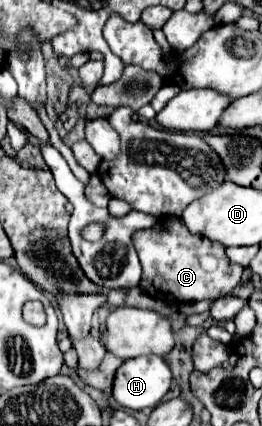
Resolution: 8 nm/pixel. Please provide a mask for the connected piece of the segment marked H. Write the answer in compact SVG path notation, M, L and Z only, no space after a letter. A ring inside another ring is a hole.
M158 355L126 359L116 371L112 397L126 409L154 409L168 393L172 373L168 363Z

